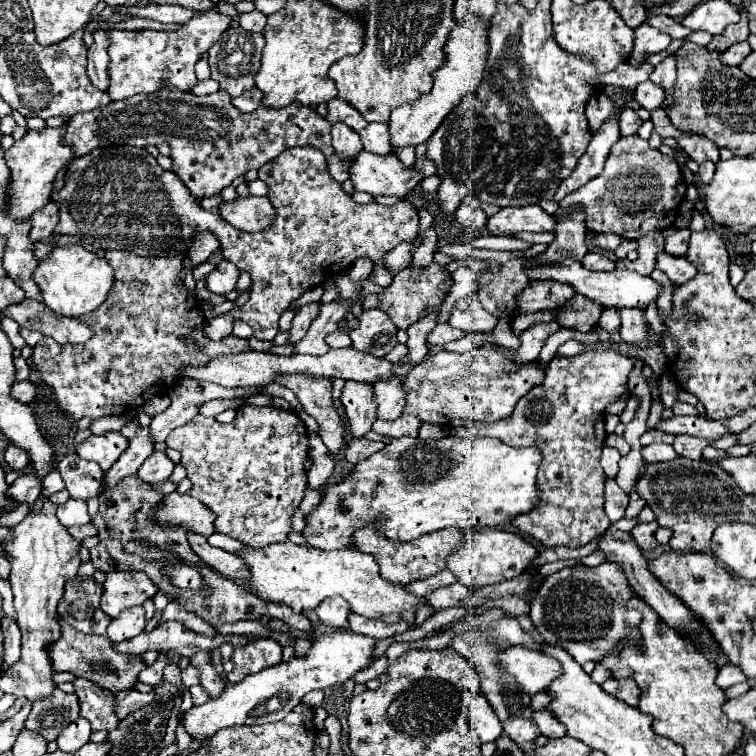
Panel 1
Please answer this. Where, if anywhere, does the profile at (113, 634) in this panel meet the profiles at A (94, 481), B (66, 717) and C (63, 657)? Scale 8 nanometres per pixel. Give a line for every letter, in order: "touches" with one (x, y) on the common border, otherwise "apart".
A: apart
B: apart
C: touches (109, 639)

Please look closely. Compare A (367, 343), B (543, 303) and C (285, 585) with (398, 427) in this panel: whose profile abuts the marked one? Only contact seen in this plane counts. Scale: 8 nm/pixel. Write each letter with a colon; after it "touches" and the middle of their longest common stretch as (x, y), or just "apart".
A: apart
B: apart
C: apart

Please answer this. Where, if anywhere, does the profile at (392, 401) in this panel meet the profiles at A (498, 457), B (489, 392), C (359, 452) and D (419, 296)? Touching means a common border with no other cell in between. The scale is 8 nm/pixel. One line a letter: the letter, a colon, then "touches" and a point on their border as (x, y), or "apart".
A: apart
B: touches (404, 393)
C: apart
D: apart

